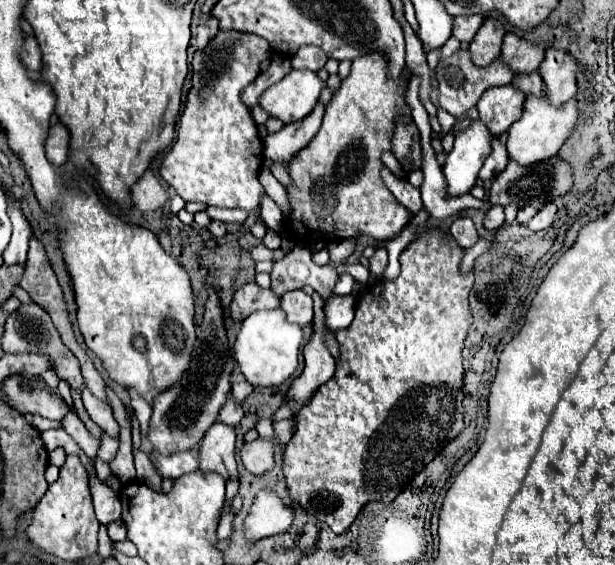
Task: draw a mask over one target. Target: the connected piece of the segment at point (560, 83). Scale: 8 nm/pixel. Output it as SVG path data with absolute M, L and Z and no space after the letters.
M546 50L544 60L538 66L538 74L544 82L546 98L552 106L560 108L576 94L576 60L562 50Z

